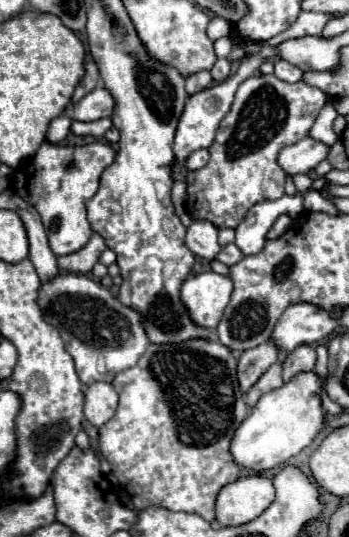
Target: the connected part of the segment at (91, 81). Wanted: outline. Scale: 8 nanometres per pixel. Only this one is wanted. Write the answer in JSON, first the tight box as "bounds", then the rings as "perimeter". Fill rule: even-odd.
{"bounds":[72,61,100,103],"perimeter":[[[90,61],[90,63],[86,63],[86,73],[84,73],[84,77],[80,79],[80,83],[78,83],[78,87],[76,87],[76,91],[74,91],[74,95],[72,95],[72,103],[78,103],[78,99],[82,99],[86,93],[90,93],[96,85],[98,85],[98,81],[100,81],[100,75],[98,75],[98,67],[96,67],[96,63],[94,61]]]}

